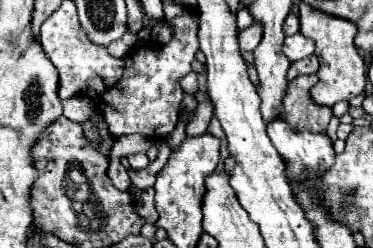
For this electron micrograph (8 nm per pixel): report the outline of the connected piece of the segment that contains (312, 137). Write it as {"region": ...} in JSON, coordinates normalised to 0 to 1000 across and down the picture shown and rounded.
{"region":[[[737,480],[716,504],[716,544],[732,593],[764,649],[764,698],[775,722],[834,722],[839,706],[866,706],[898,657],[893,577],[877,536],[834,536],[834,528],[780,528],[759,480]]]}

